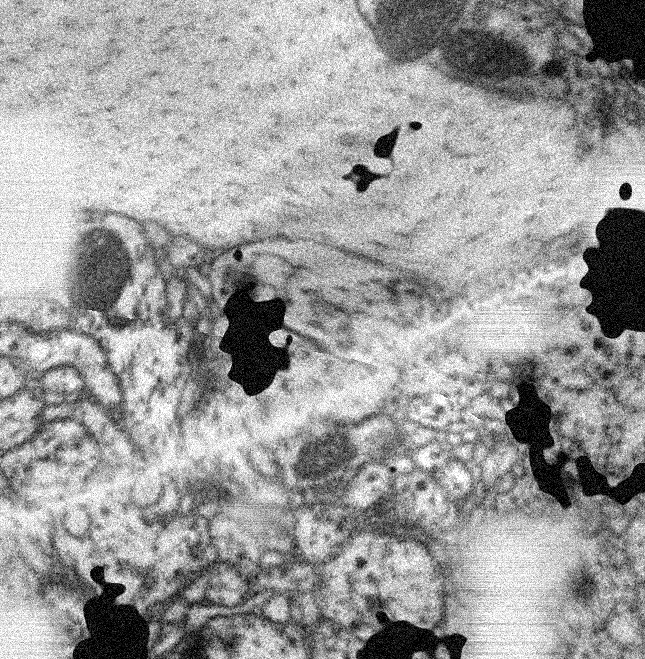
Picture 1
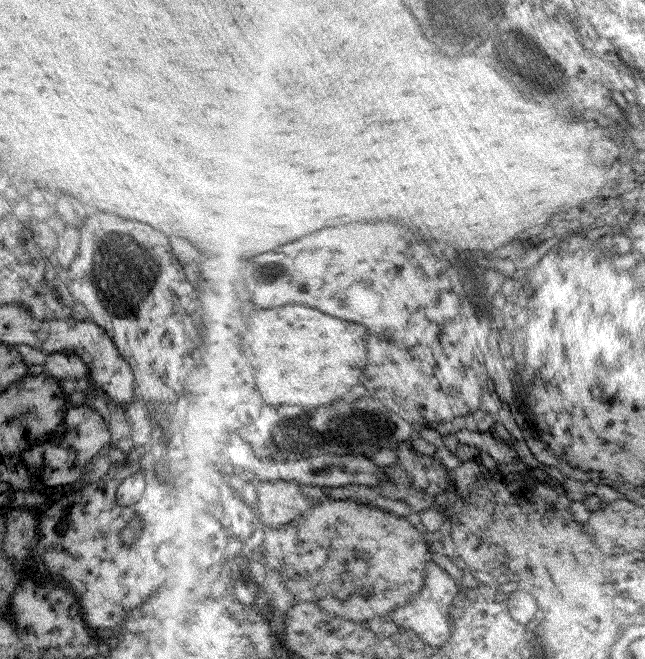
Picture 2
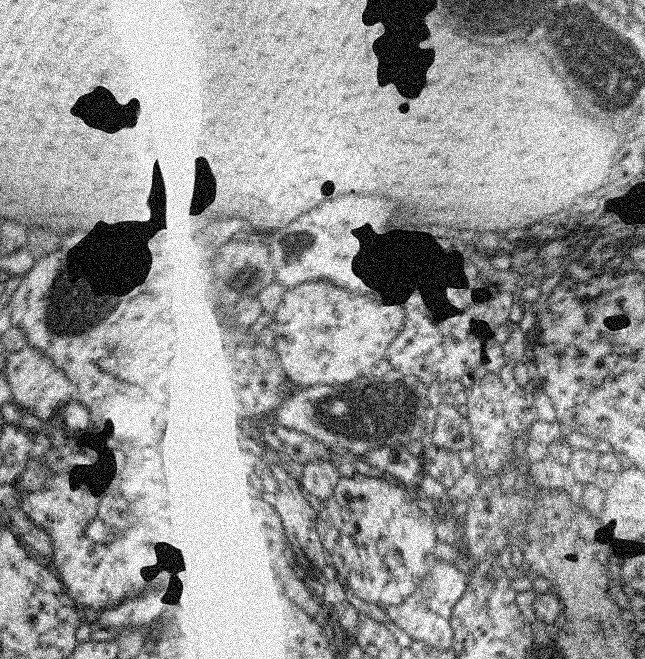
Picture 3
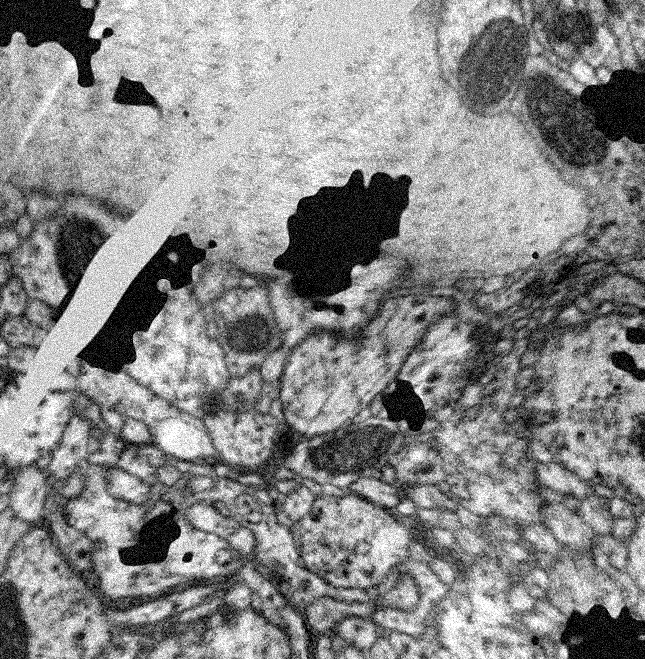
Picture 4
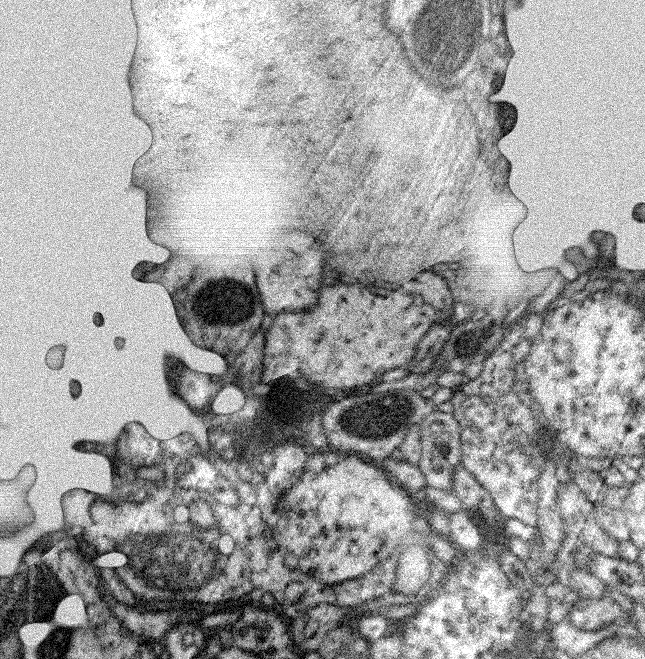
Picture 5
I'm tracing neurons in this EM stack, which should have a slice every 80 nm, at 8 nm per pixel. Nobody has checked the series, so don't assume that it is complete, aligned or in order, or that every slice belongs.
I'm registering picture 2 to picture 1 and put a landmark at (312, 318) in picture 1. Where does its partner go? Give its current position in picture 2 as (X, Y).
(349, 303)

